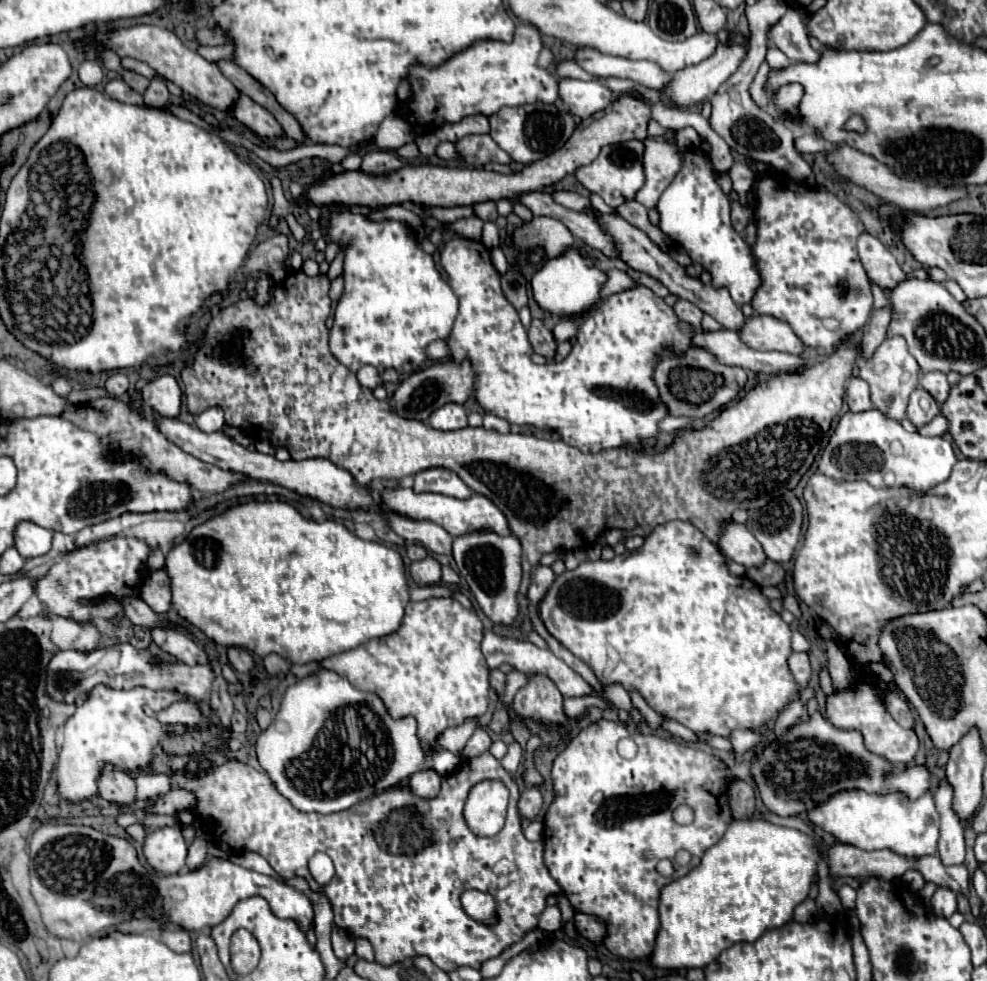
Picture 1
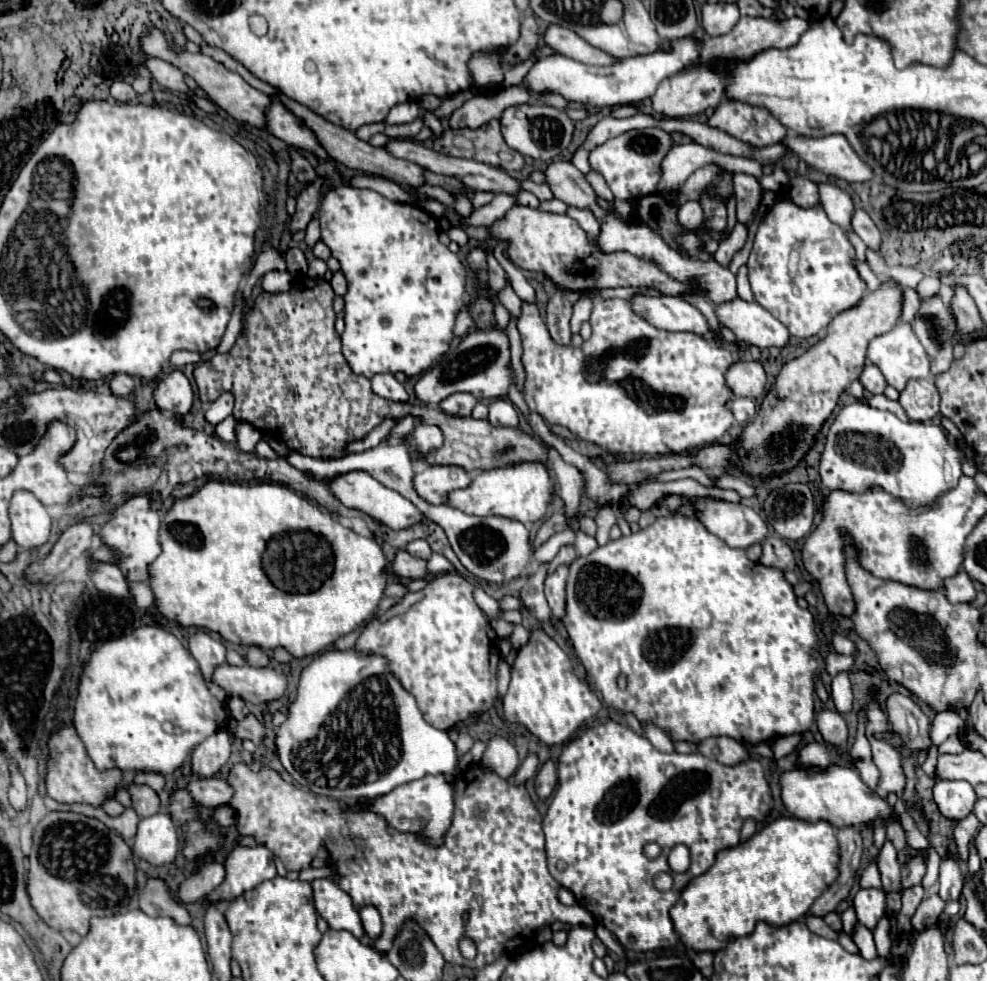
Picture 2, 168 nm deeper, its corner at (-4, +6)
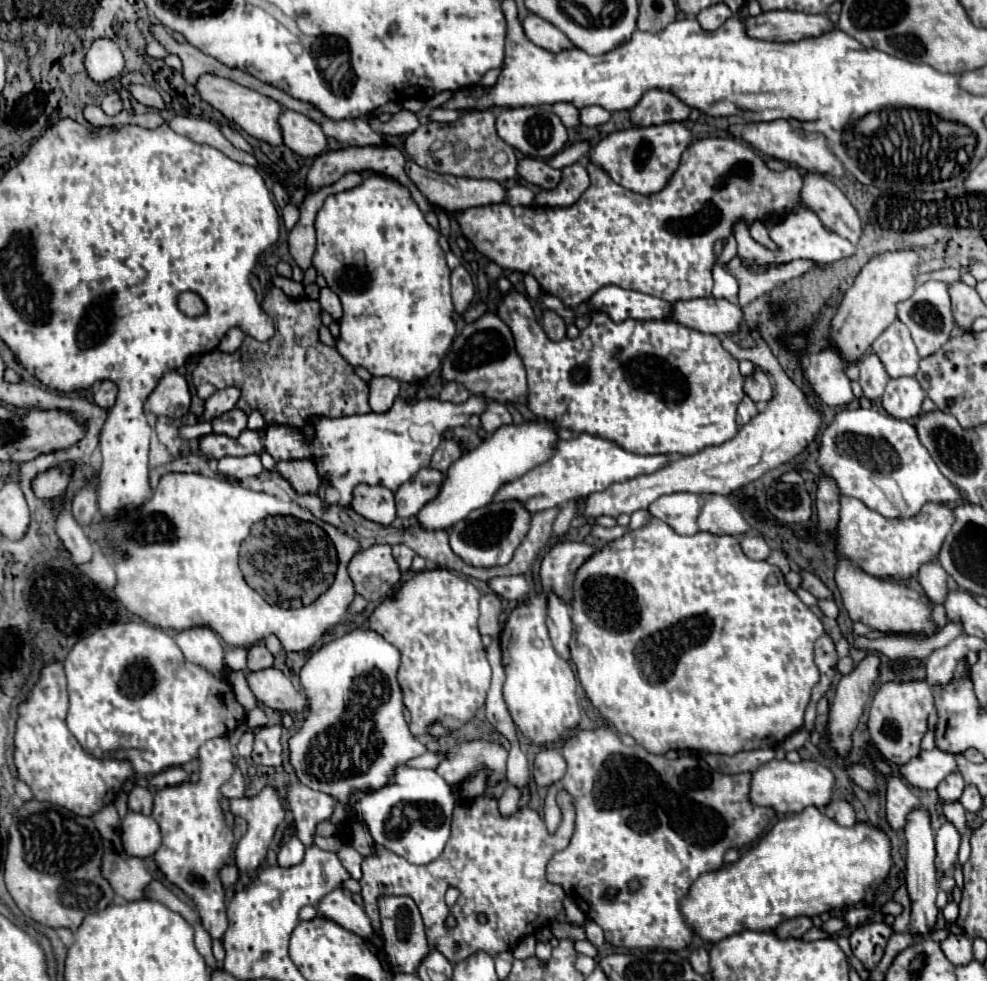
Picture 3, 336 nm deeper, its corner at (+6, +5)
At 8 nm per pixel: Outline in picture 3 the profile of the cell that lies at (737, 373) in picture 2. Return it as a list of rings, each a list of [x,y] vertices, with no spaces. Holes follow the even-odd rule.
[[[754,371],[744,381],[744,391],[748,397],[752,397],[756,403],[768,403],[774,397],[774,387],[770,377],[764,371]]]

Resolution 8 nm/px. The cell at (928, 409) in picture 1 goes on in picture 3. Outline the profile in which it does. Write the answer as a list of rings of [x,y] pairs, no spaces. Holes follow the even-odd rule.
[[[916,377],[890,379],[882,395],[882,407],[896,419],[914,419],[920,413],[924,391]]]

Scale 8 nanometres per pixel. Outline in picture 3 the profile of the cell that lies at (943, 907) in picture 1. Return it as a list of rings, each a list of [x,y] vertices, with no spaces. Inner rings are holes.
[[[946,821],[936,833],[936,869],[942,873],[950,873],[958,855],[960,833],[958,829]]]

